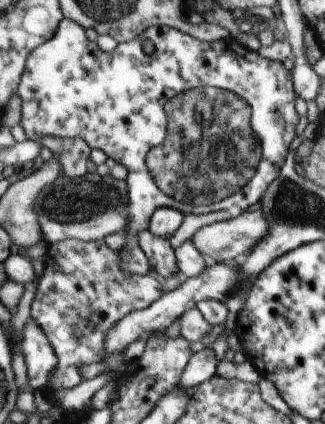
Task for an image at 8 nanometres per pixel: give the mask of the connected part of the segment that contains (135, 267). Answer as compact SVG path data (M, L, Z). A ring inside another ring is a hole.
M62 18L53 38L39 45L37 50L29 56L22 75L22 82L19 83L18 93L20 100L20 121L19 124L30 141L38 141L43 136L53 138L81 138L90 148L99 148L104 154L113 158L116 164L120 164L126 170L125 190L127 193L126 216L129 217L129 224L124 228L124 243L118 250L118 265L126 275L143 276L150 272L150 263L146 253L142 251L138 243L138 235L148 227L149 220L155 210L159 208L175 208L183 216L191 213L194 215L206 214L215 211L224 211L231 207L247 211L257 205L261 195L272 180L279 176L281 165L287 154L287 146L295 136L294 126L299 122L293 110L295 94L294 86L291 86L289 72L283 68L283 63L272 61L261 57L255 49L249 49L241 45L237 40L231 39L228 45L221 43L212 44L199 41L187 33L179 32L177 29L160 26L146 28L136 39L126 43L117 43L113 50L101 51L94 41L85 37L84 30L75 21ZM143 42L151 42L153 51L145 54Z

